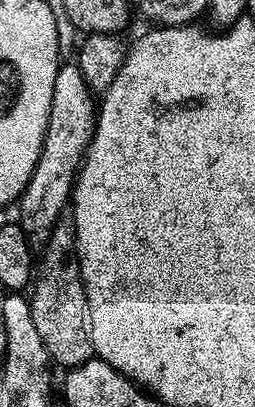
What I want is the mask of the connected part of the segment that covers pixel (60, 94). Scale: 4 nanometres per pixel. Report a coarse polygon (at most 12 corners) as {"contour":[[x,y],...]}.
{"contour":[[61,64],[42,151],[18,198],[29,245],[47,243],[69,204],[98,101]]}

